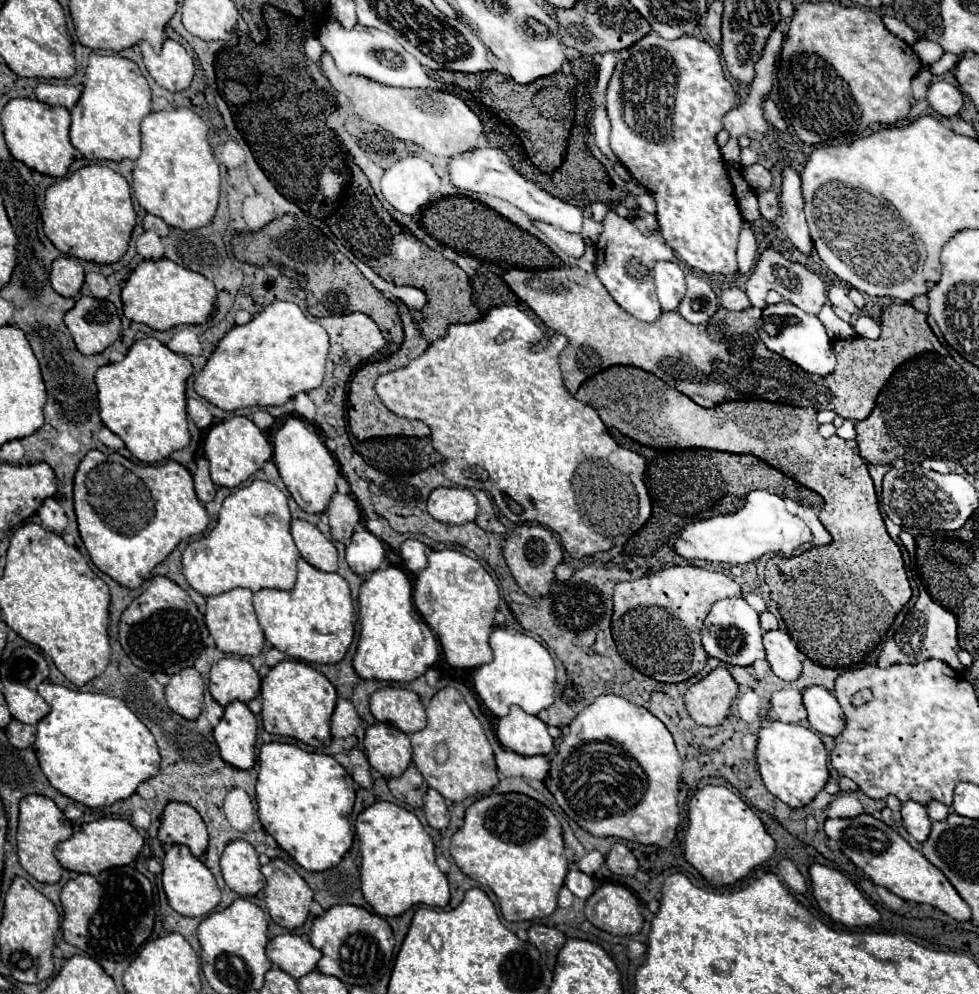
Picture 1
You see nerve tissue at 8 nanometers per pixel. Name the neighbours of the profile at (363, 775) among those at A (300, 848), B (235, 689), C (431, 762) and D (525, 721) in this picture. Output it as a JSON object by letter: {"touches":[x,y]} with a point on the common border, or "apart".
{"A":{"touches":[345,770]},"B":"apart","C":"apart","D":"apart"}

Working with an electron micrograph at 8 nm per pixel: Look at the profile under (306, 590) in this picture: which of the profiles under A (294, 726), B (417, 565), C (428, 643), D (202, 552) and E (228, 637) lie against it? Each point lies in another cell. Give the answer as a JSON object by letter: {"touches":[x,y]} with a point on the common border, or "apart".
{"A":{"touches":[301,660]},"B":"apart","C":{"touches":[356,610]},"D":{"touches":[283,589]},"E":{"touches":[257,619]}}

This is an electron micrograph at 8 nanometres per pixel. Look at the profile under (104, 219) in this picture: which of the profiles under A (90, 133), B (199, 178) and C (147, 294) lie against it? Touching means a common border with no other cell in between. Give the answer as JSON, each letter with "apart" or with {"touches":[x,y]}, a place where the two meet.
{"A":{"touches":[98,161]},"B":{"touches":[131,189]},"C":"apart"}

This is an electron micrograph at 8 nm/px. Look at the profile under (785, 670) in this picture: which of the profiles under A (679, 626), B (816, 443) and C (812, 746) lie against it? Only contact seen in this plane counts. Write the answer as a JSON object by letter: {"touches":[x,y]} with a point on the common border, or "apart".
{"A":"apart","B":{"touches":[796,643]},"C":"apart"}

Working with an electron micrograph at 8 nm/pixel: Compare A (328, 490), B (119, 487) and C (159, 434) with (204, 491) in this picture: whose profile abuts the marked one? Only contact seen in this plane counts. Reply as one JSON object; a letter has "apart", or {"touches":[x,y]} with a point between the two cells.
{"A":"apart","B":{"touches":[195,491]},"C":"apart"}

